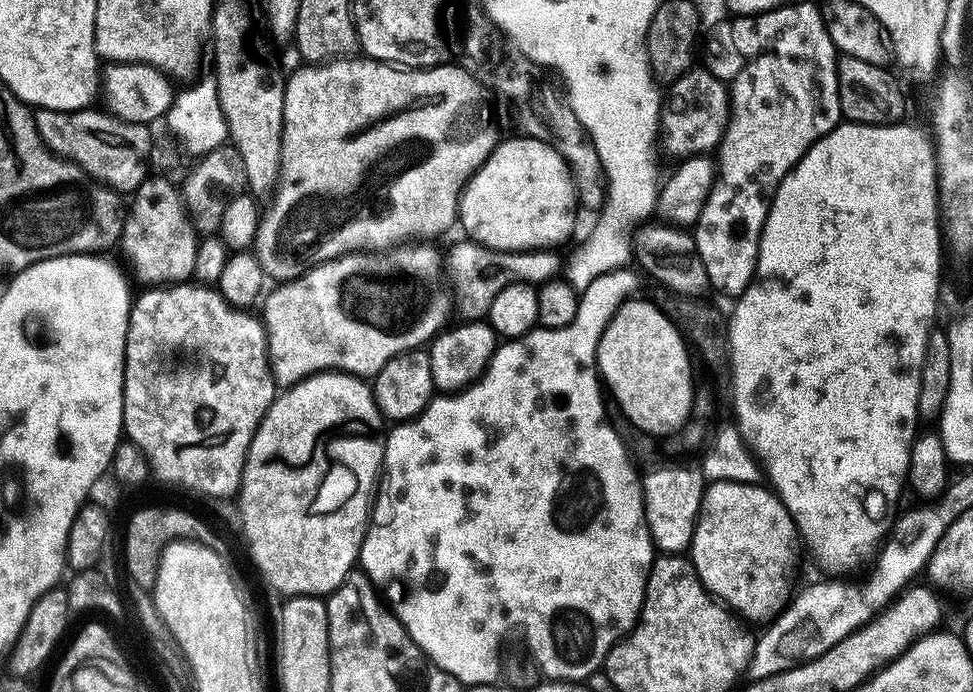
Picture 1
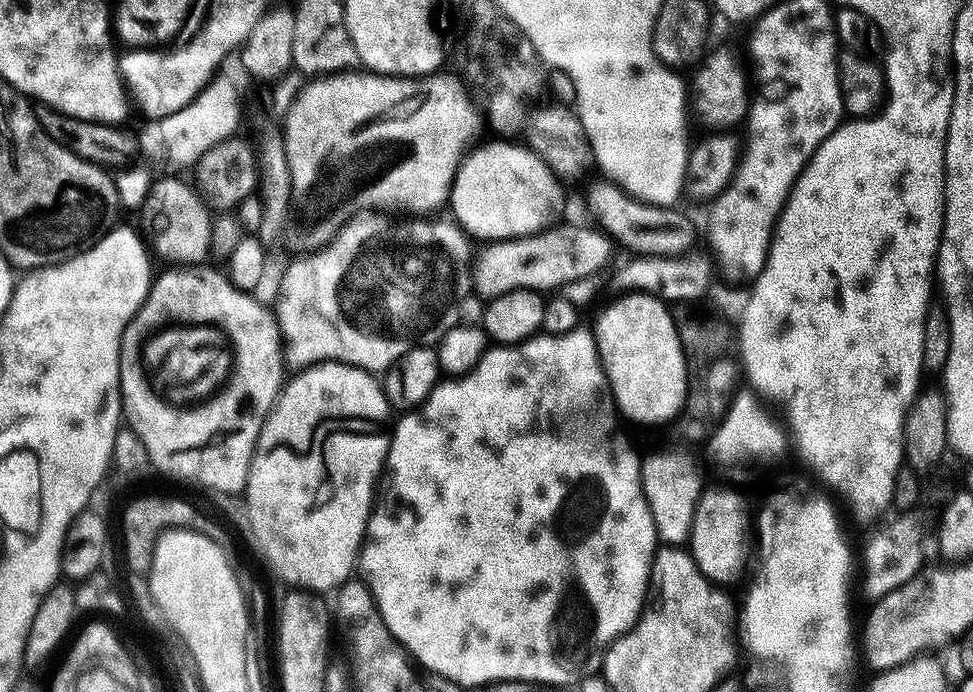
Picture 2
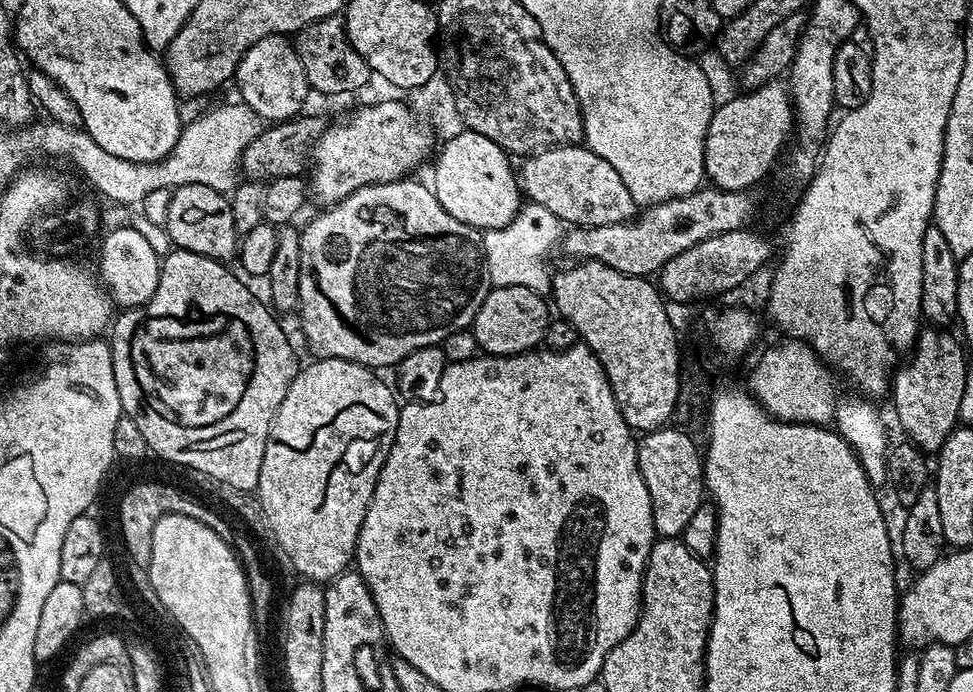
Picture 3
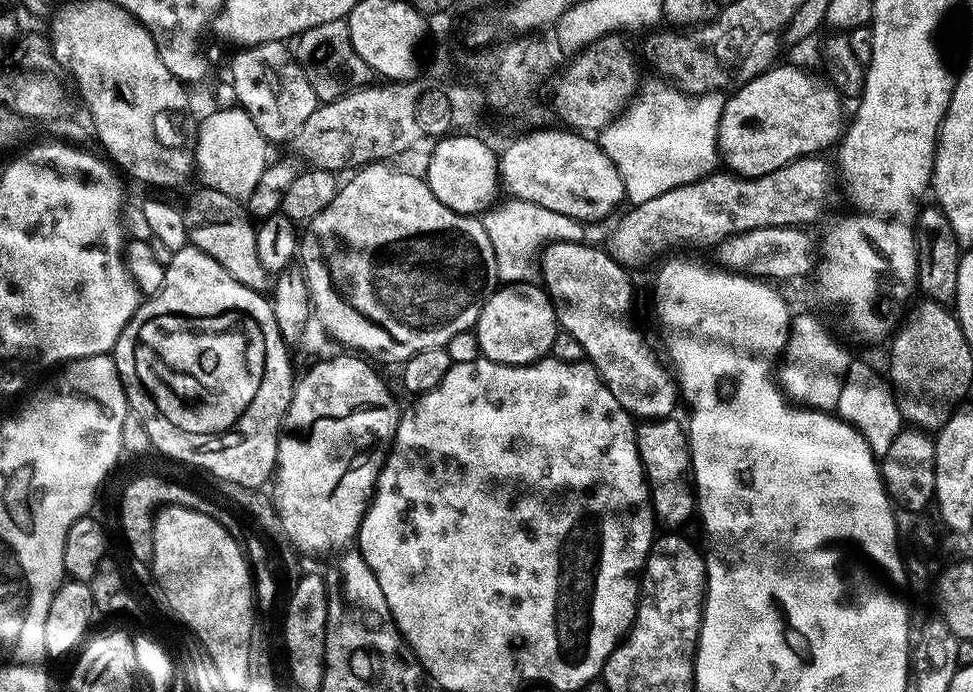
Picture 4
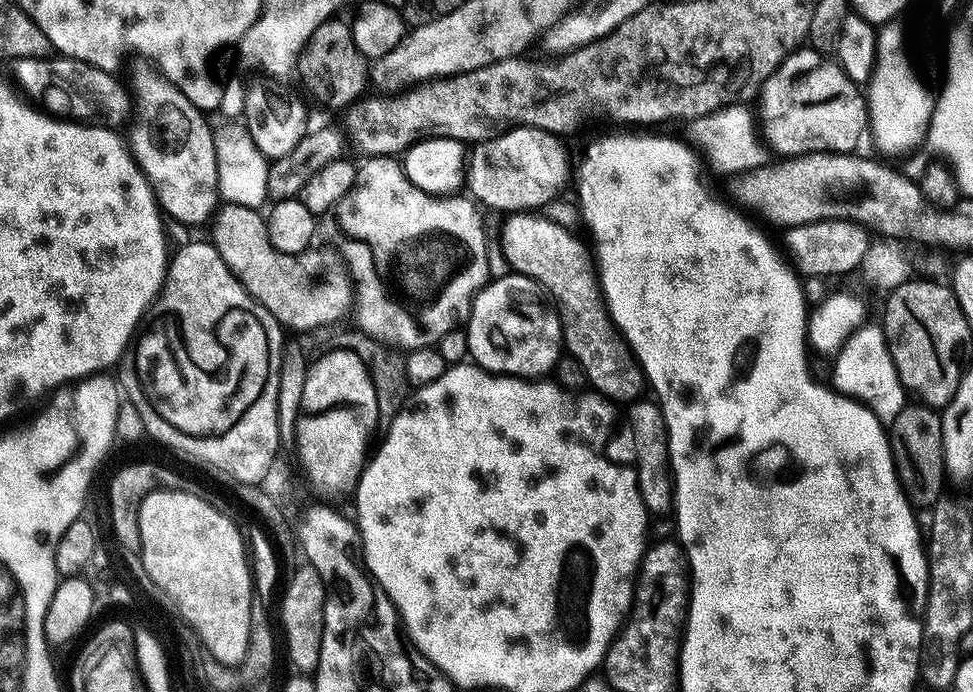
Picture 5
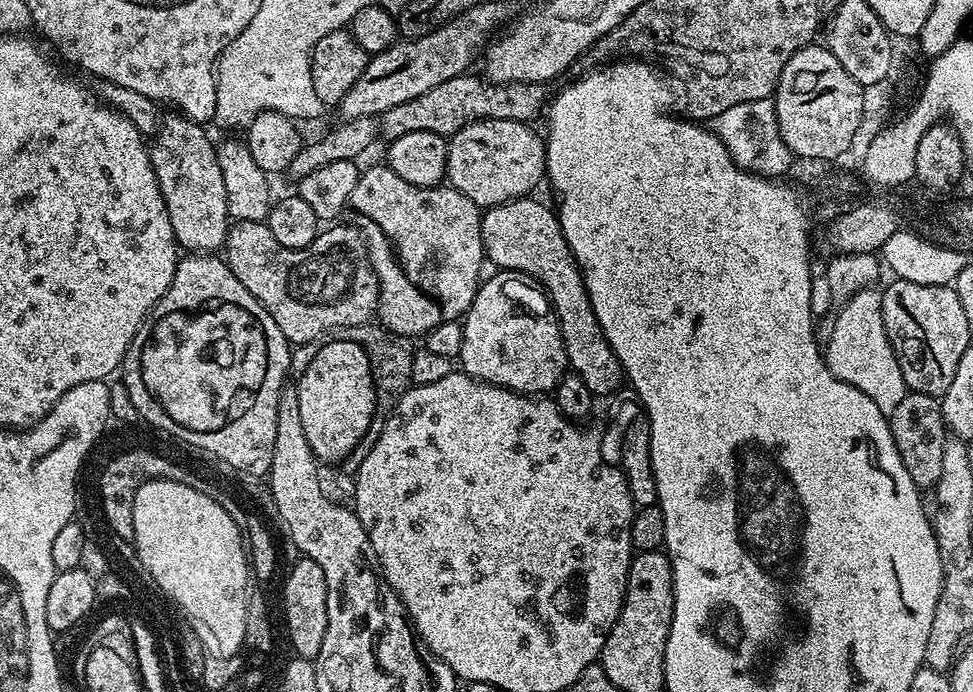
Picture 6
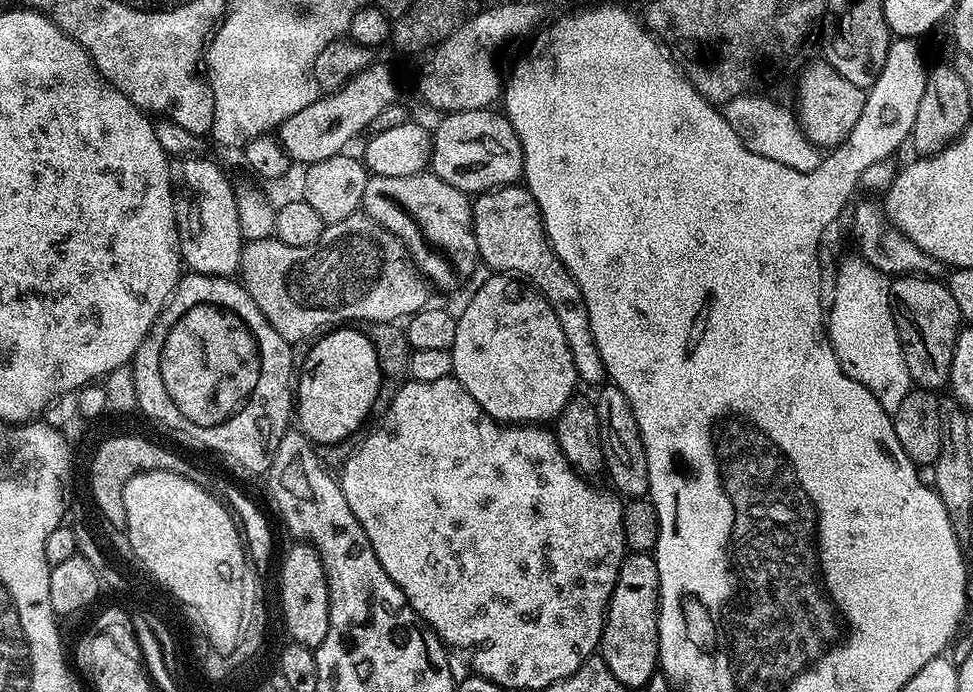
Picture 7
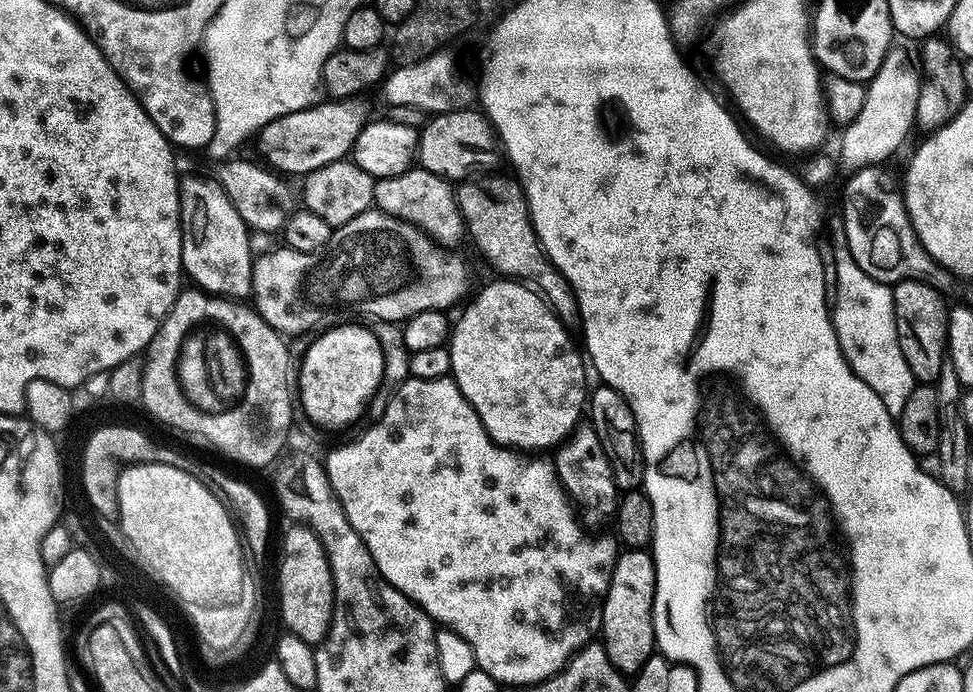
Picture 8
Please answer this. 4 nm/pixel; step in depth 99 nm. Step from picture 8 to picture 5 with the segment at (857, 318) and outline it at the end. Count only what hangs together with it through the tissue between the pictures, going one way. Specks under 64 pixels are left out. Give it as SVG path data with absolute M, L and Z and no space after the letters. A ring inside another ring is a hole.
M865 323L850 334L840 350L835 353L830 384L842 396L849 396L874 413L882 422L898 418L906 403L906 393L892 361L883 327L879 323Z

